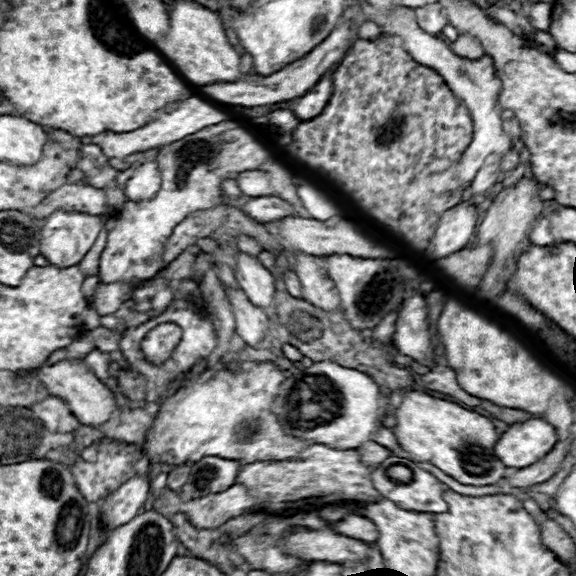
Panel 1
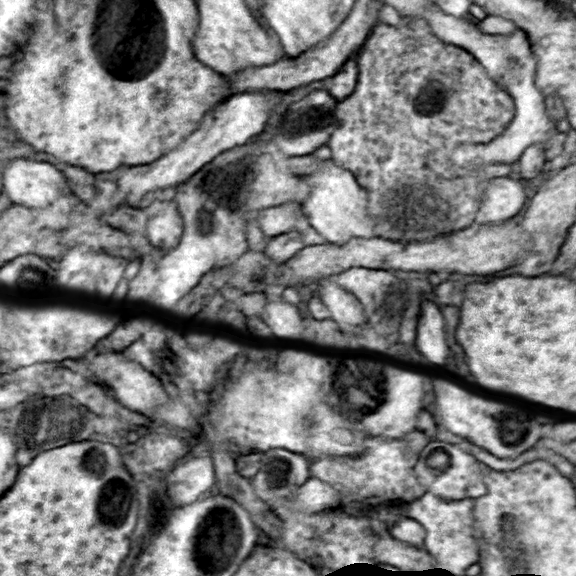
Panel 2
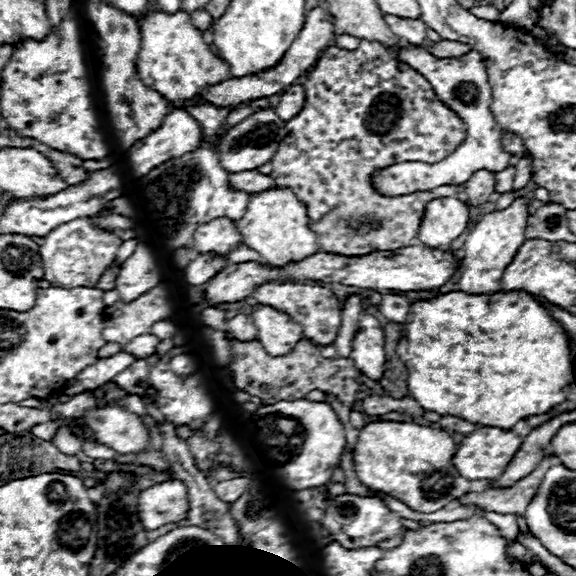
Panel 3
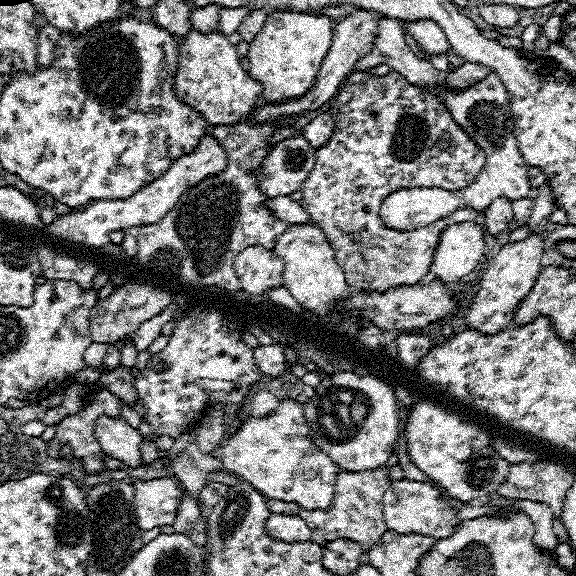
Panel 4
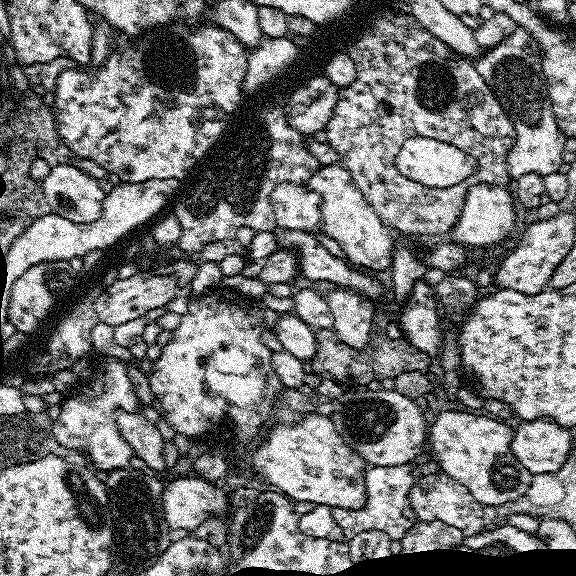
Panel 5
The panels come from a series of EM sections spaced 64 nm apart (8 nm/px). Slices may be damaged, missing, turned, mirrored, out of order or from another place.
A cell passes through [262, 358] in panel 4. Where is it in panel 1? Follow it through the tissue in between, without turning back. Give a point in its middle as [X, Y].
[251, 322]

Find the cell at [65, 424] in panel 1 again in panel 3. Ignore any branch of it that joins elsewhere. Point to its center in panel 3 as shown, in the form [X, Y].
[47, 431]

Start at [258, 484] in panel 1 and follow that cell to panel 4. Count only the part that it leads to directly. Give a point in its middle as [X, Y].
[355, 514]

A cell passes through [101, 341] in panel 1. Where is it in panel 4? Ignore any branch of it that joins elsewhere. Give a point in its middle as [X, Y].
[120, 381]

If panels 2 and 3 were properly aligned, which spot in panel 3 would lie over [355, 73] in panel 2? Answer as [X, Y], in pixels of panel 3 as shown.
[302, 91]

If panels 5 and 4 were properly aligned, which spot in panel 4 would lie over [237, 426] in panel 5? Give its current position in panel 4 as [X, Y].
[218, 426]

